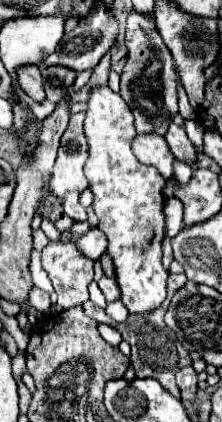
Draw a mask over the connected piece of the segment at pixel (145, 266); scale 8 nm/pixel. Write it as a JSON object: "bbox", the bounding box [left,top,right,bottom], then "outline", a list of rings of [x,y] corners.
{"bbox":[84,86,168,312],"outline":[[[108,86],[94,88],[88,98],[84,120],[84,134],[88,140],[88,160],[84,174],[94,194],[94,212],[100,218],[98,230],[108,238],[108,254],[114,260],[116,282],[122,290],[122,302],[128,312],[154,312],[166,300],[168,272],[162,268],[162,240],[164,240],[164,184],[166,178],[154,166],[138,162],[132,154],[130,142],[136,134],[134,116],[126,102]]]}

